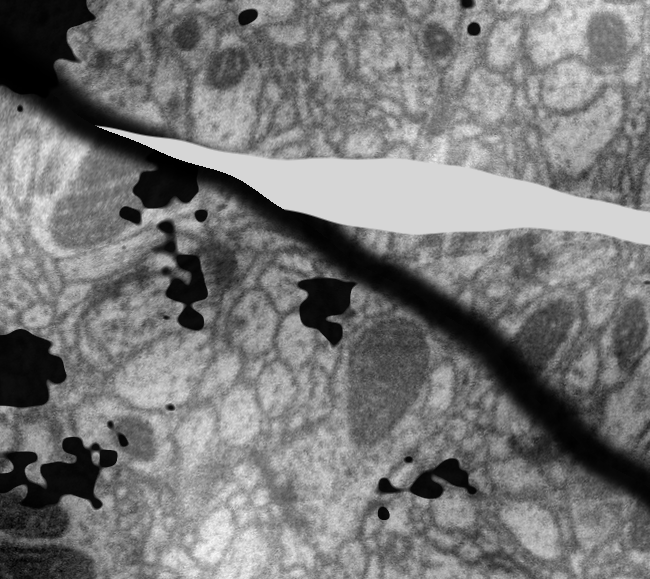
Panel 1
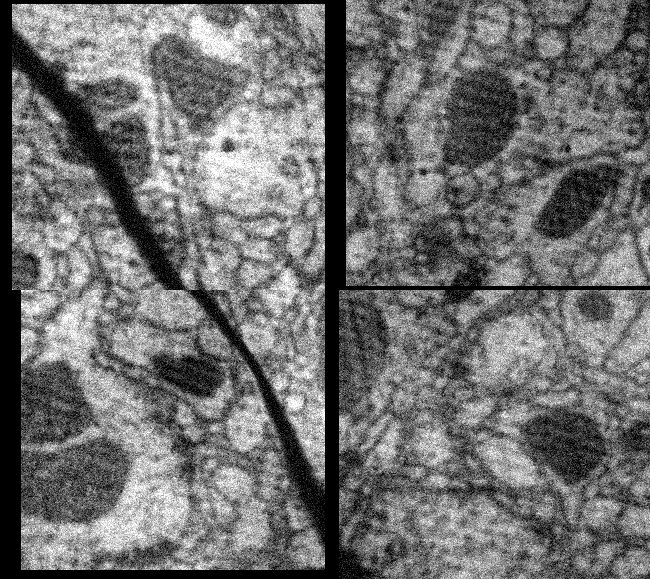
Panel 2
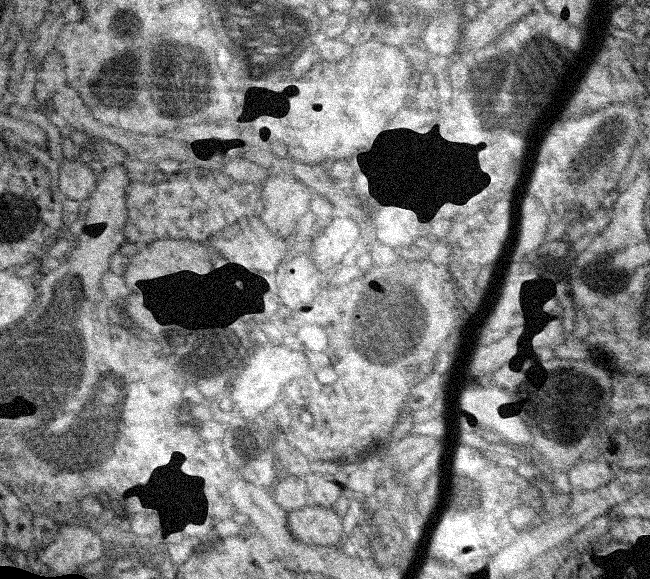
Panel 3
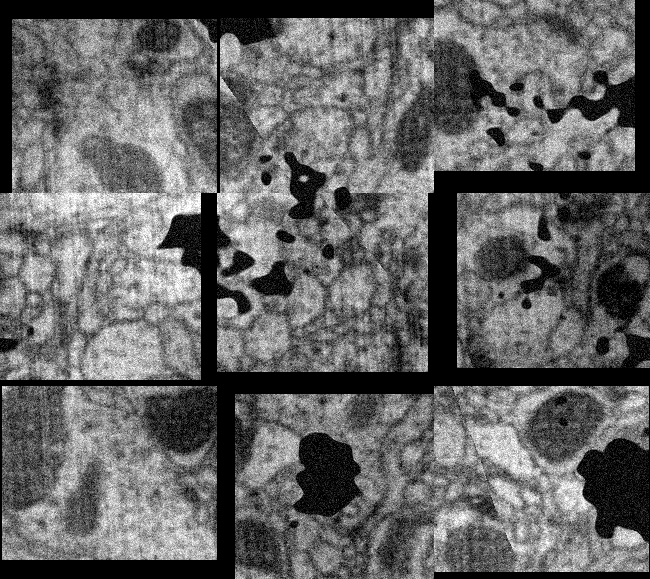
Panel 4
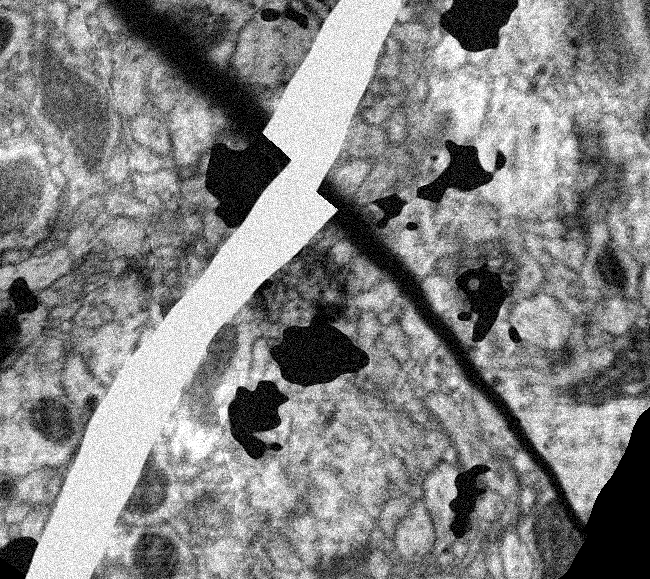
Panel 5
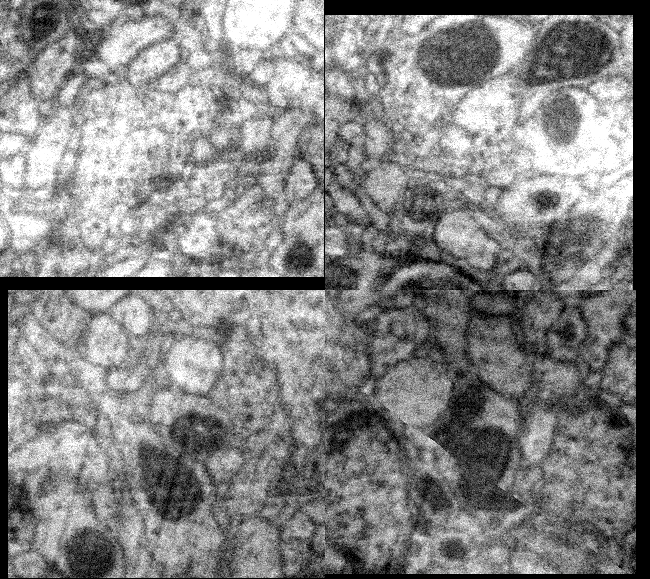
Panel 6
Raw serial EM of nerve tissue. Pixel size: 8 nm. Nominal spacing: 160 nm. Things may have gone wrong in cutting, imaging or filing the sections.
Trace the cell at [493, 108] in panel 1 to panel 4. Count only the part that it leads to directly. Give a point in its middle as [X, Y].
[481, 13]

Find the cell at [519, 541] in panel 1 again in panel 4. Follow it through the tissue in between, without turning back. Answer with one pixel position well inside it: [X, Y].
[500, 441]

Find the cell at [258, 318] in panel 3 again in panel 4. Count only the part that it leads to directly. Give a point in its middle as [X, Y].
[226, 343]

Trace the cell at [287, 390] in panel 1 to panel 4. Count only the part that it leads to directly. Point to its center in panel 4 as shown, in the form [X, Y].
[270, 336]

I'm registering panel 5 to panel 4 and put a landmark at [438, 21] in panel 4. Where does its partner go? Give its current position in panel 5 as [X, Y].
[419, 459]

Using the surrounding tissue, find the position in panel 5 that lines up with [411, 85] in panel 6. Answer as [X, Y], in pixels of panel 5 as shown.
[171, 288]

